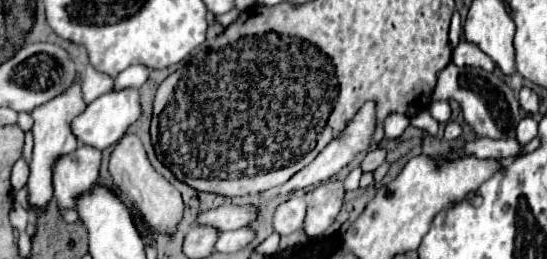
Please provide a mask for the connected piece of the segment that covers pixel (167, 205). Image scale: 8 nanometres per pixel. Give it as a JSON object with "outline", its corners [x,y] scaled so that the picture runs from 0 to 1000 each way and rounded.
{"outline":[[[230,514],[216,560],[205,575],[201,591],[201,637],[197,660],[205,676],[208,714],[219,730],[219,745],[249,799],[249,815],[263,838],[263,853],[282,884],[282,892],[296,892],[296,900],[314,900],[325,869],[325,853],[333,846],[333,815],[336,815],[336,784],[329,745],[296,683],[282,660],[282,645],[274,637],[267,583],[256,552],[256,537],[249,521]]]}

